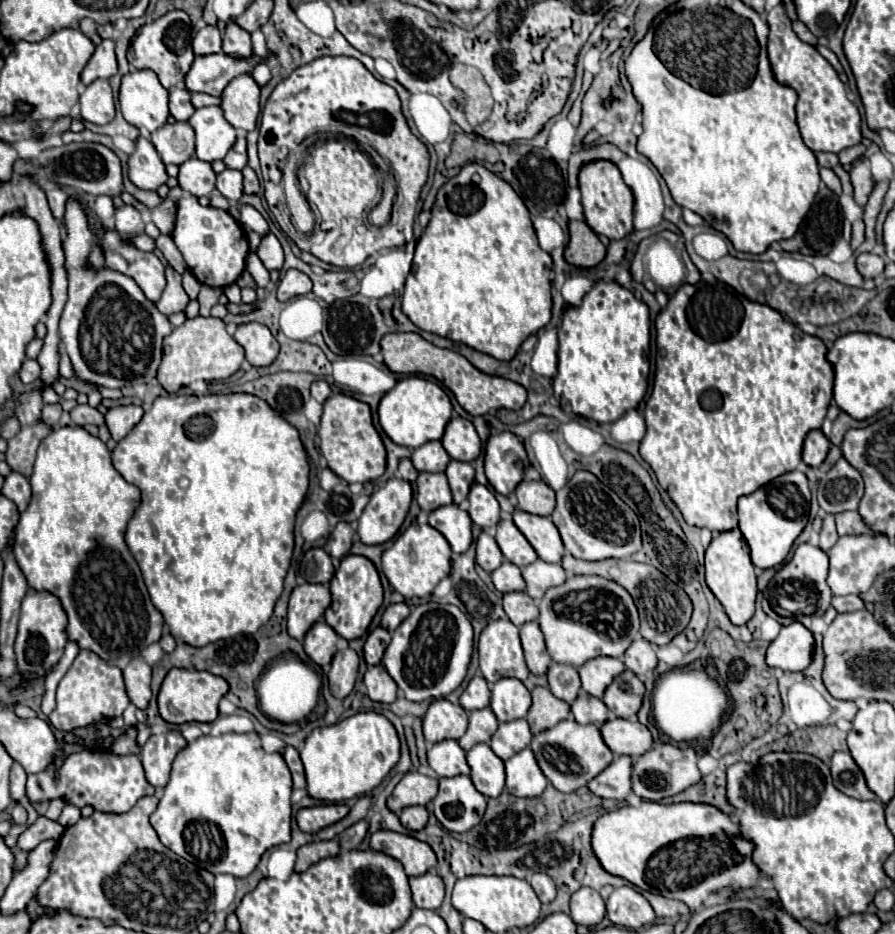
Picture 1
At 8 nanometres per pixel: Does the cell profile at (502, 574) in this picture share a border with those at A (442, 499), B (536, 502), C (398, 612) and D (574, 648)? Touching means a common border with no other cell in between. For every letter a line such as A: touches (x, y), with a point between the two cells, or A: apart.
A: apart
B: apart
C: apart
D: apart

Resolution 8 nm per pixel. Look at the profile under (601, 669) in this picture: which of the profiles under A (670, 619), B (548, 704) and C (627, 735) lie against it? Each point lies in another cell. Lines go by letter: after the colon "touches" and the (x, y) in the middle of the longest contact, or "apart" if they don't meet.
A: apart
B: apart
C: apart

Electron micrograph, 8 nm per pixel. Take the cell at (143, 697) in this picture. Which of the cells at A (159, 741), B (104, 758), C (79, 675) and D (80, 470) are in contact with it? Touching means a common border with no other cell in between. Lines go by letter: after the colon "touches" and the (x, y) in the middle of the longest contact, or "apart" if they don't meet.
A: apart
B: apart
C: touches (125, 685)
D: touches (132, 657)

